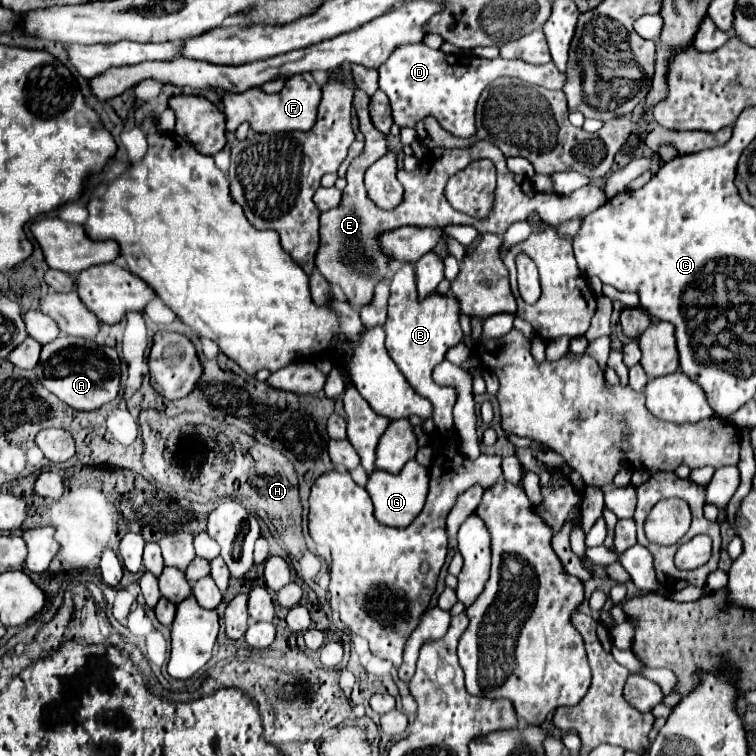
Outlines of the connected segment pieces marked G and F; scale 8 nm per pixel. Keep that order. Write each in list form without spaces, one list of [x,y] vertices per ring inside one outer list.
[[[410,460],[400,474],[388,474],[384,470],[374,470],[370,474],[370,480],[366,484],[366,490],[374,502],[374,516],[378,522],[394,528],[408,526],[424,508],[426,496],[428,496],[428,482],[430,474],[428,468],[420,466],[416,460]]]
[[[306,72],[292,76],[284,82],[284,88],[278,94],[264,94],[260,88],[252,88],[242,94],[224,94],[224,114],[226,128],[234,132],[242,122],[250,122],[254,132],[290,132],[290,130],[308,130],[316,122],[316,110],[320,102],[320,86],[316,84],[311,73]]]

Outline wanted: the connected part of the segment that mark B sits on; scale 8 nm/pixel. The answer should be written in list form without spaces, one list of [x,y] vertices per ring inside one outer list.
[[[404,264],[390,282],[390,298],[388,298],[388,320],[386,320],[386,350],[398,370],[406,376],[410,386],[424,398],[428,398],[434,406],[434,422],[444,438],[452,438],[452,408],[458,400],[454,388],[436,386],[432,382],[432,370],[440,364],[450,346],[462,340],[460,330],[460,306],[454,296],[442,296],[438,292],[428,294],[426,298],[418,298],[414,264]]]

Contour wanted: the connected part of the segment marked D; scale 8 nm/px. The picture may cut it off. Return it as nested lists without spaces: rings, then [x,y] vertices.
[[[426,44],[400,46],[392,56],[378,68],[380,72],[380,90],[390,98],[390,108],[394,122],[398,126],[414,126],[426,114],[432,114],[440,126],[456,138],[472,138],[476,134],[476,102],[480,92],[500,76],[520,78],[528,84],[536,84],[548,90],[562,90],[566,76],[550,62],[544,66],[532,66],[522,60],[504,60],[504,58],[478,58],[468,54],[444,54],[442,50],[432,50]]]

